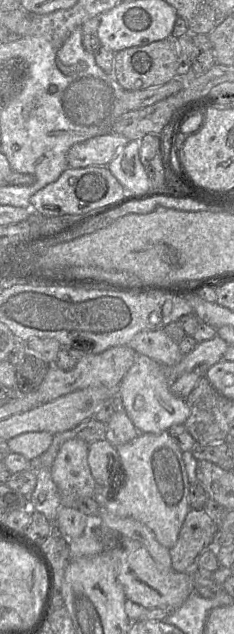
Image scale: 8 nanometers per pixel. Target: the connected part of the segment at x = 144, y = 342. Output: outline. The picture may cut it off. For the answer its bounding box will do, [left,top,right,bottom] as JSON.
[128,329,183,367]

